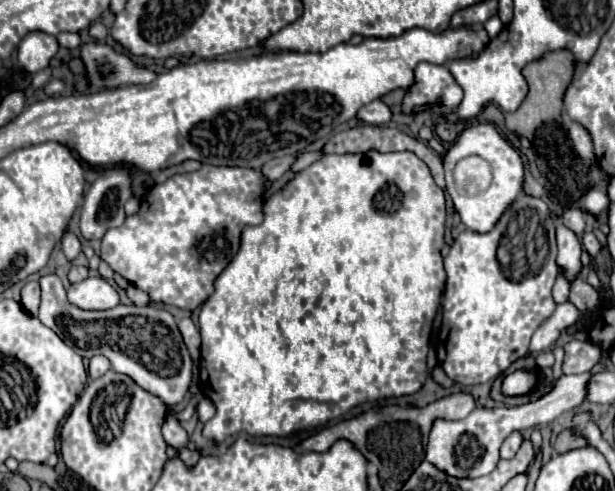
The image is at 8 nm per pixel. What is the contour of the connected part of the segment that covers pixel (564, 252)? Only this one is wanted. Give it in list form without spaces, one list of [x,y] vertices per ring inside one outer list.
[[[562,223],[556,225],[556,241],[558,241],[558,265],[566,271],[566,279],[572,281],[580,271],[580,239]]]

